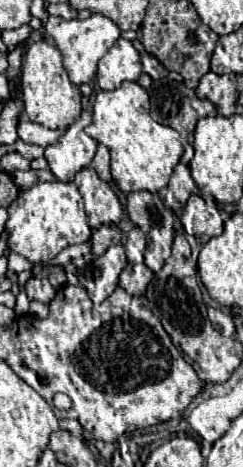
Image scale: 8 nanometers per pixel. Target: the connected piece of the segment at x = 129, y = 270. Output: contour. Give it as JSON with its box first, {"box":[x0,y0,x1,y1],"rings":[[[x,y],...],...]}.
{"box":[118,264,154,296],"rings":[[[128,264],[120,278],[118,278],[118,284],[132,296],[142,296],[150,278],[154,276],[154,272],[150,268],[146,268],[144,264]]]}

